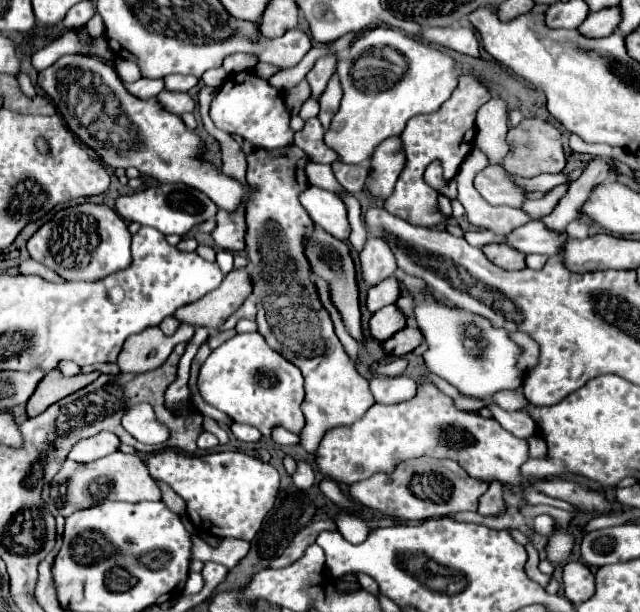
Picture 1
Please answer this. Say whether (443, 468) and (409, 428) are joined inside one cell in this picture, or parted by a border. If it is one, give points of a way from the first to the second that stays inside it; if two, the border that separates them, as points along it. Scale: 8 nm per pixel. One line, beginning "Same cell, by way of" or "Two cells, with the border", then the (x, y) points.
Two cells, with the border (376, 474), (392, 472), (400, 463), (426, 456), (432, 459), (451, 459), (458, 463), (468, 475), (489, 484)

